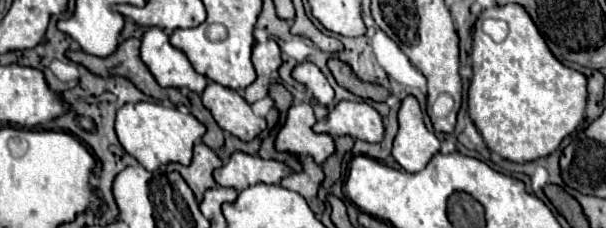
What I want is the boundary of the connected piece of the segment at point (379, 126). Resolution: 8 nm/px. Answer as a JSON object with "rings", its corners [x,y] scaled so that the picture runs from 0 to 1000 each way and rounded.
{"rings":[[[563,443],[556,452],[533,548],[523,548],[517,557],[520,583],[543,583],[546,601],[559,601],[559,592],[576,592],[583,610],[596,610],[596,618],[606,618],[606,627],[625,627],[632,618],[632,522],[629,504],[609,461],[609,452],[583,452],[583,443]]]}

